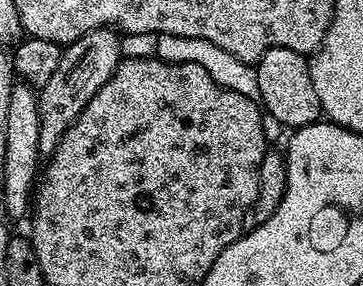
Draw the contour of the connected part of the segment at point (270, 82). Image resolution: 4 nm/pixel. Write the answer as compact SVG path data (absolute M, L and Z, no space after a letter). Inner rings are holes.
M276 46L265 51L255 67L258 74L258 99L268 117L279 120L285 128L310 126L322 117L319 96L315 96L311 62L306 55L291 48Z

